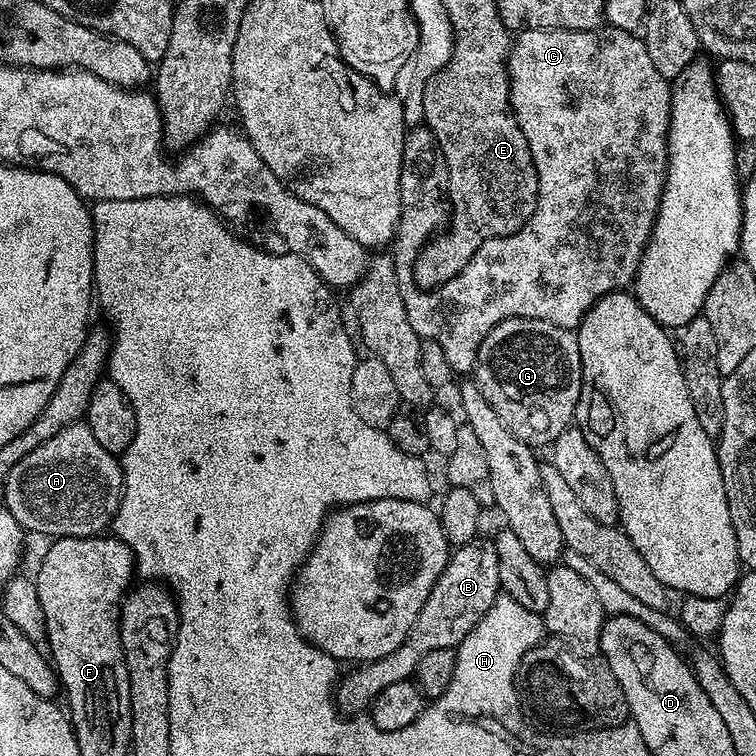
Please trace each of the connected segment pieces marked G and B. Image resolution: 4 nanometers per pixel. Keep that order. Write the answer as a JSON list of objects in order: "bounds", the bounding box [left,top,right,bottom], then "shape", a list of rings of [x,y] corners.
[{"bounds":[474,316,582,446],"shape":[[[521,316],[503,320],[490,330],[490,334],[486,334],[478,350],[474,379],[478,390],[482,390],[482,398],[486,398],[490,406],[494,406],[494,414],[502,418],[510,434],[514,434],[529,446],[551,445],[552,441],[558,438],[558,434],[565,432],[573,423],[576,404],[580,400],[582,368],[576,333],[573,329],[563,328],[545,320],[531,320]]]},{"bounds":[334,538,501,714],"shape":[[[477,538],[468,544],[461,544],[451,553],[446,570],[434,582],[434,590],[430,590],[430,598],[426,598],[426,606],[422,606],[422,614],[408,631],[406,642],[394,650],[394,654],[386,654],[386,658],[378,658],[371,662],[361,663],[353,672],[339,677],[334,699],[344,714],[360,714],[371,705],[376,695],[386,686],[394,686],[394,682],[409,679],[415,673],[418,662],[430,650],[455,648],[478,626],[478,622],[490,610],[490,606],[501,595],[500,571],[498,570],[498,550],[491,539]]]}]

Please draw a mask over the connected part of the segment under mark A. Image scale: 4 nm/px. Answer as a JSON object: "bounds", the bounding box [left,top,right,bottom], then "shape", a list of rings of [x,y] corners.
{"bounds":[2,422,124,538],"shape":[[[87,422],[66,426],[54,438],[42,442],[38,450],[30,450],[22,462],[10,470],[6,482],[2,485],[4,492],[3,507],[17,519],[25,533],[37,532],[47,538],[62,536],[94,536],[105,531],[104,528],[116,519],[120,505],[120,496],[124,492],[124,475],[120,469],[117,453],[105,450],[94,439],[94,433]]]}

